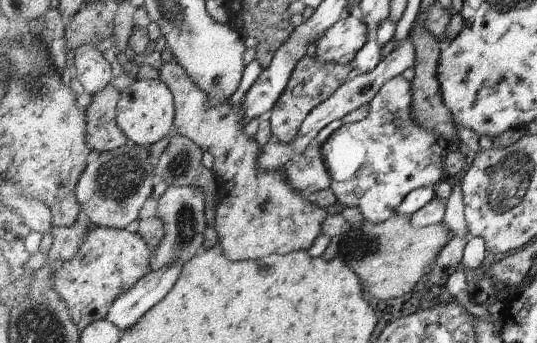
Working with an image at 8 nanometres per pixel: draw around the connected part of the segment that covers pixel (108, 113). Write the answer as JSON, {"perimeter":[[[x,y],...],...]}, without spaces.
{"perimeter":[[[111,82],[105,90],[90,98],[89,146],[95,151],[107,152],[123,148],[131,142],[130,137],[121,129],[118,122],[118,107],[123,91]]]}

